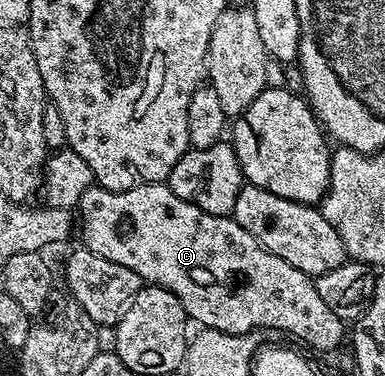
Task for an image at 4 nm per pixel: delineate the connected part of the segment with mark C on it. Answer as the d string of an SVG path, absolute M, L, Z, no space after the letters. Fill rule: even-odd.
M95 183L84 191L84 195L77 203L76 213L79 218L82 216L82 225L80 221L80 231L82 227L81 244L85 248L92 250L96 255L104 255L104 259L112 259L112 263L120 263L120 267L128 267L128 271L136 271L136 275L140 275L140 279L146 285L159 285L168 291L172 291L172 295L176 295L176 299L180 299L187 318L191 322L199 321L197 323L199 326L224 331L225 333L253 333L255 331L267 331L266 329L279 329L282 333L291 333L292 336L299 337L304 344L311 345L312 348L319 349L322 353L330 353L333 349L340 348L342 340L345 337L347 340L347 326L330 310L328 303L324 303L324 299L320 299L320 291L315 278L308 276L296 267L292 267L292 263L284 263L284 259L280 259L269 253L267 249L263 249L260 243L256 243L256 239L252 239L252 235L248 235L248 231L244 231L244 227L240 227L240 223L234 221L233 216L208 215L208 211L200 211L200 207L180 199L170 190L169 184L137 185L131 189L113 193ZM125 221L127 229L118 230Z

